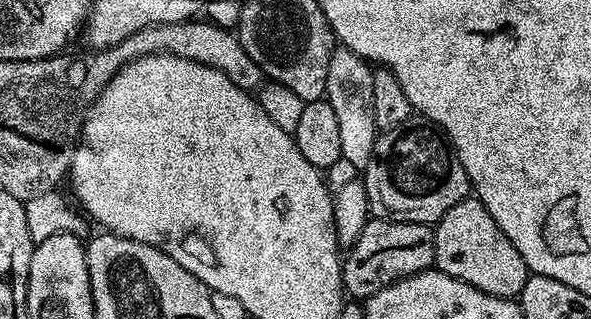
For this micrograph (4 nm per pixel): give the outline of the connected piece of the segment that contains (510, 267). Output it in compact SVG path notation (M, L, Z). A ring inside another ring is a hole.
M468 198L457 202L434 225L435 262L438 271L449 274L490 296L518 297L529 275L525 258L517 254L517 246L505 238L501 226L493 222L493 214L485 210L482 202Z

